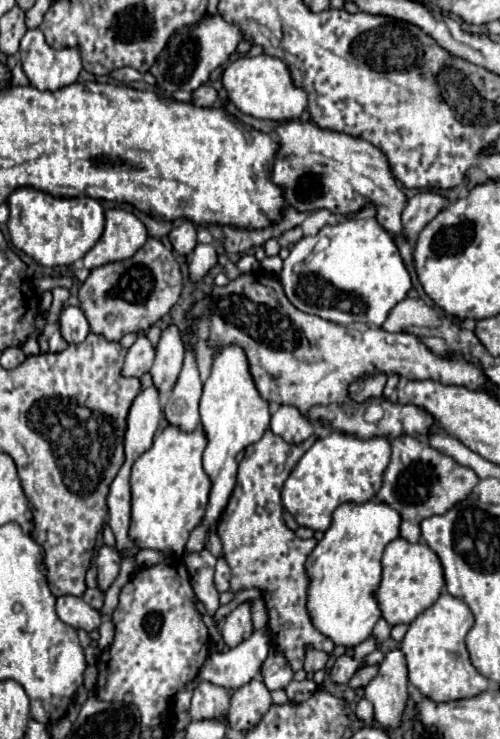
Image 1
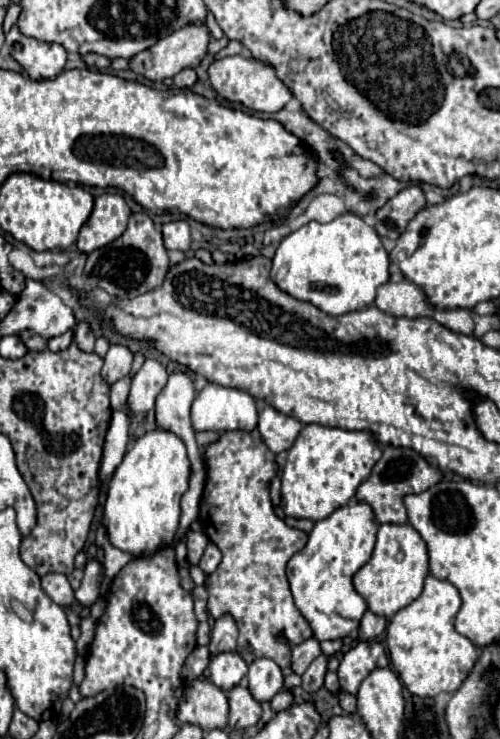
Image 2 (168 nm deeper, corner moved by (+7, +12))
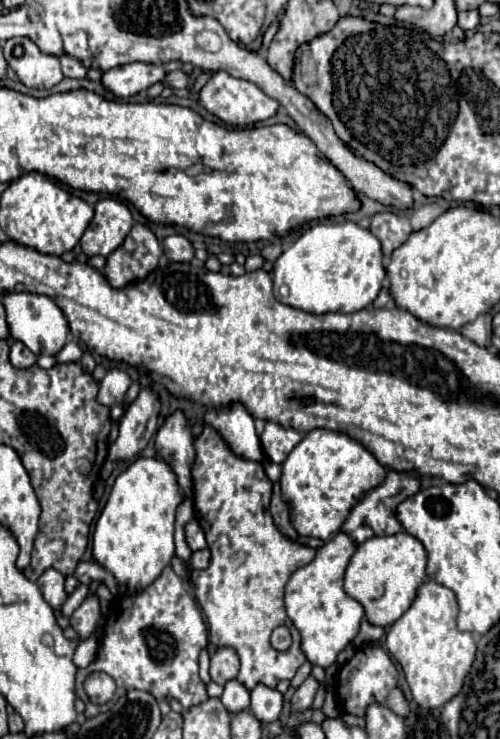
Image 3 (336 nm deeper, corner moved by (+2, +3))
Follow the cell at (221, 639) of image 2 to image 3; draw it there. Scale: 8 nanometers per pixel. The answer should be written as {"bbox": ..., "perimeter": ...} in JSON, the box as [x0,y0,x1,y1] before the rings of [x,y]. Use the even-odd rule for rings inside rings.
{"bbox":[210,647,240,685],"perimeter":[[[220,647],[212,659],[210,659],[210,677],[218,685],[224,685],[230,681],[230,677],[236,677],[240,669],[240,657],[232,647]]]}

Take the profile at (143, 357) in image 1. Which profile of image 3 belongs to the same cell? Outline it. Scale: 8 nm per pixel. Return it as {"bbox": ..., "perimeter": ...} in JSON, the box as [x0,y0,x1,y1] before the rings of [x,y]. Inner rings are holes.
{"bbox":[98,369,130,405],"perimeter":[[[110,369],[106,377],[100,381],[98,401],[104,405],[116,405],[124,401],[124,395],[130,387],[130,377],[122,369]]]}

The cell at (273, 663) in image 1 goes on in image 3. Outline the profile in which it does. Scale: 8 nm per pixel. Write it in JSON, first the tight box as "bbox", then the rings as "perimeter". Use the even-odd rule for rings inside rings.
{"bbox":[250,683,284,723],"perimeter":[[[258,683],[250,695],[252,695],[250,711],[254,713],[254,717],[258,717],[262,723],[270,723],[270,721],[278,719],[278,715],[282,711],[282,703],[284,703],[284,697],[278,689]]]}

